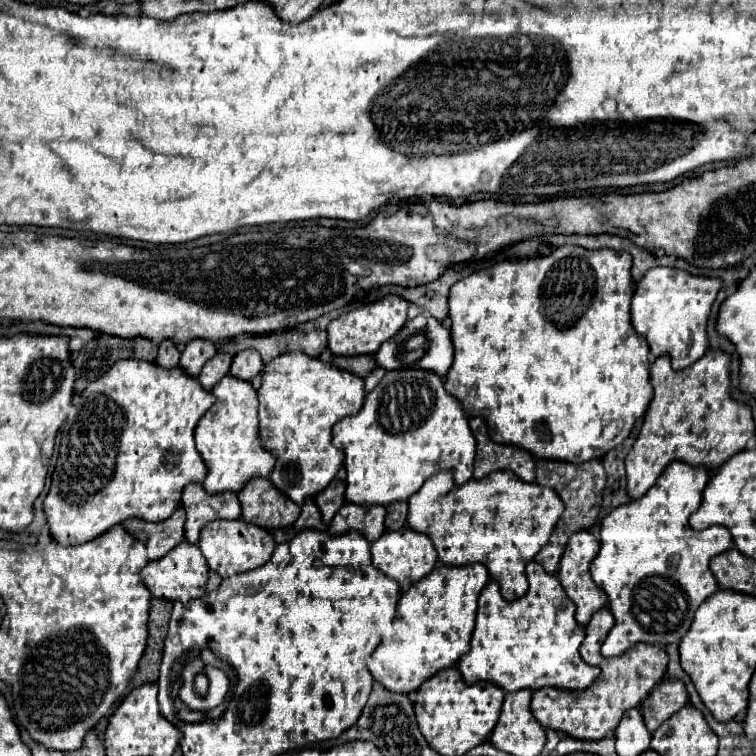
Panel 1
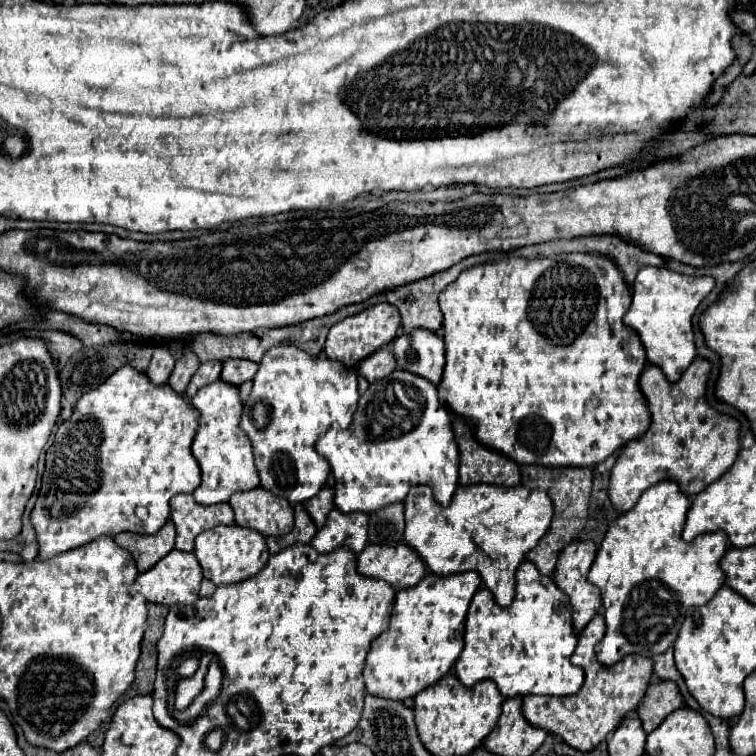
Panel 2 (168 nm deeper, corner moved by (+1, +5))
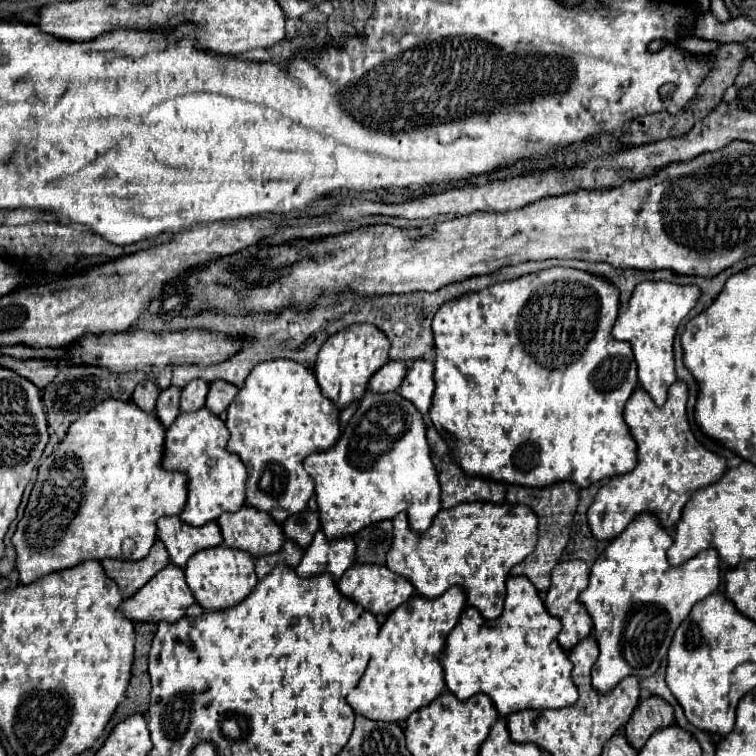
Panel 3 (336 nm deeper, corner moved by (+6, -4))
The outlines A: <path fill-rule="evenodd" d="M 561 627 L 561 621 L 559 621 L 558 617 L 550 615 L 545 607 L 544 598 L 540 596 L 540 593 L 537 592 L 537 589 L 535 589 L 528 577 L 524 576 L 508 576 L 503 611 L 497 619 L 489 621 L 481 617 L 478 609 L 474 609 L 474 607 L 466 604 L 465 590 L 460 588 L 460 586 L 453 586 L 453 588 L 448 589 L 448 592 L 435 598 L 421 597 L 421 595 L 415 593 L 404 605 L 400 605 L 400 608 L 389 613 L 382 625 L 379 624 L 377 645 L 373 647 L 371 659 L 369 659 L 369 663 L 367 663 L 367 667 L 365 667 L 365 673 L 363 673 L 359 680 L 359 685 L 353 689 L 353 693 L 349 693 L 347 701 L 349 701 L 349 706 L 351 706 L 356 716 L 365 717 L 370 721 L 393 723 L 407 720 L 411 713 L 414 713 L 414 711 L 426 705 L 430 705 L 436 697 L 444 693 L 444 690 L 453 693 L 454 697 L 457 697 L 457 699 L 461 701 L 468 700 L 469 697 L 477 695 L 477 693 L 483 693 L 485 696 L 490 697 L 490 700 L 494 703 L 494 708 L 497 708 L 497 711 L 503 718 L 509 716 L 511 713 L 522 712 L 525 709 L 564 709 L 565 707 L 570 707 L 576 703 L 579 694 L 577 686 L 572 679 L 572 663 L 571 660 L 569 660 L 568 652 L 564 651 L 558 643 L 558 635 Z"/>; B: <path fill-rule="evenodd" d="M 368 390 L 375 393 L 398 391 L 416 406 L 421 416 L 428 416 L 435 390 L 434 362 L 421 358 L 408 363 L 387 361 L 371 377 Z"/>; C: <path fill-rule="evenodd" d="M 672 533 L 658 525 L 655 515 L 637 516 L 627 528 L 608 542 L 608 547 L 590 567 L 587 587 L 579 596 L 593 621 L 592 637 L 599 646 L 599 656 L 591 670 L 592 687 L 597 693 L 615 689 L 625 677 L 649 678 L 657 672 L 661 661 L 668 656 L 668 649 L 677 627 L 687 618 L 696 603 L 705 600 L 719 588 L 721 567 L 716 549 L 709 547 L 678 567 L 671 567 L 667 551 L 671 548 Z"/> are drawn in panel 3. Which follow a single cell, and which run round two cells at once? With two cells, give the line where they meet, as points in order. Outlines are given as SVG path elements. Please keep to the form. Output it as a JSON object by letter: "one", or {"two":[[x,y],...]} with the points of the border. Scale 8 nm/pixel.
{"A":{"two":[[466,604],[453,628],[448,633],[439,654],[439,664],[443,670],[446,689]]},"B":{"two":[[407,363],[408,368],[398,390]]},"C":"one"}

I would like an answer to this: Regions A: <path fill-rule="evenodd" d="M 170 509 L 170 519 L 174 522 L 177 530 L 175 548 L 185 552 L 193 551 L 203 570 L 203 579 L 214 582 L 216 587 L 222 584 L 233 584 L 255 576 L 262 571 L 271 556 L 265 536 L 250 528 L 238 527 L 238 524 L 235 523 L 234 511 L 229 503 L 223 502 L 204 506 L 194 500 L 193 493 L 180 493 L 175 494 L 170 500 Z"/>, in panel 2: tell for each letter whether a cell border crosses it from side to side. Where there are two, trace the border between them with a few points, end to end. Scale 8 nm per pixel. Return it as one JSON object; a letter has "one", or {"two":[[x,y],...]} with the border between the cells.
{"A":{"two":[[235,523],[218,524],[205,529],[194,539],[193,550]]}}

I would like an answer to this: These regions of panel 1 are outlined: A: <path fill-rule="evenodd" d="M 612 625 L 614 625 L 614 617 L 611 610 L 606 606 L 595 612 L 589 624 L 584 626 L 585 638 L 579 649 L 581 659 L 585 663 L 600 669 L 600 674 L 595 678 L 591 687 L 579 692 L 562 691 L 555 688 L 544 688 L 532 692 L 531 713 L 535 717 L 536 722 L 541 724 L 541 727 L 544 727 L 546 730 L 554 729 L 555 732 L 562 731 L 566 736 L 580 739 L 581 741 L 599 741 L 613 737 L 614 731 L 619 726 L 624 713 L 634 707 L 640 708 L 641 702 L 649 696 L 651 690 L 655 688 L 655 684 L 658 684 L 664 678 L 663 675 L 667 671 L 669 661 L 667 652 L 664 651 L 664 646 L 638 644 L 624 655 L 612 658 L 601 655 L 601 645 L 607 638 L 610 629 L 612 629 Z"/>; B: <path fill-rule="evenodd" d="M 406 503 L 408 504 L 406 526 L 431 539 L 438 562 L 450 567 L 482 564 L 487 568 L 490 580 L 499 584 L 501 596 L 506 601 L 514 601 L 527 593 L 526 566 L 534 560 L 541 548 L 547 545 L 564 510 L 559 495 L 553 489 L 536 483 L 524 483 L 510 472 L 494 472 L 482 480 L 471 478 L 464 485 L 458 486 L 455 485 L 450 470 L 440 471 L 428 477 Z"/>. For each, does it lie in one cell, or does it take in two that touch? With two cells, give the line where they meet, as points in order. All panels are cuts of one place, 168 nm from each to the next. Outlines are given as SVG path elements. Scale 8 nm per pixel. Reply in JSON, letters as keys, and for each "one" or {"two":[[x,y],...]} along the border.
{"A":"one","B":"one"}

